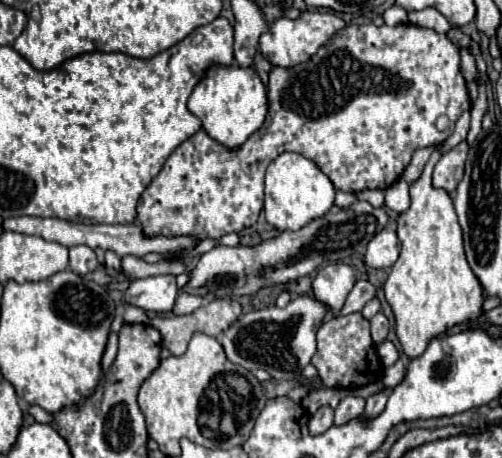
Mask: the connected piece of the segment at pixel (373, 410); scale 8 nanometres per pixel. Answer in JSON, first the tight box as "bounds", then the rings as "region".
{"bounds":[362,390,390,422],"region":[[[384,390],[384,392],[380,392],[380,394],[376,394],[376,396],[370,396],[370,398],[366,400],[366,408],[364,408],[364,414],[362,414],[362,420],[364,420],[364,422],[374,420],[376,416],[380,416],[380,414],[384,412],[388,394],[390,394],[390,390]]]}

